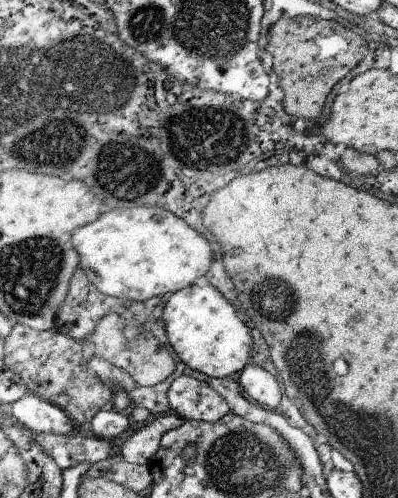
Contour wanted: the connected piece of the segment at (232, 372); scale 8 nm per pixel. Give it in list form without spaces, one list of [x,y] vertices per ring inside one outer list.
[[[213,285],[187,286],[166,296],[164,320],[169,344],[178,358],[202,378],[236,377],[250,364],[252,336],[250,330],[238,318],[238,310]]]

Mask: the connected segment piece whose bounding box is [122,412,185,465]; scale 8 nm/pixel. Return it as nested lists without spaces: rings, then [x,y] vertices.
[[[174,412],[164,414],[152,420],[152,422],[149,422],[146,426],[133,433],[130,438],[128,438],[128,441],[124,442],[122,447],[123,460],[130,464],[146,465],[150,457],[153,454],[157,454],[162,436],[169,430],[178,428],[181,424],[184,424],[184,421],[184,418],[179,417]]]

